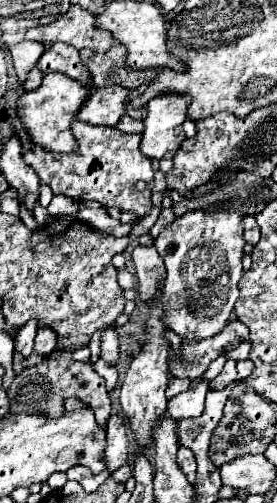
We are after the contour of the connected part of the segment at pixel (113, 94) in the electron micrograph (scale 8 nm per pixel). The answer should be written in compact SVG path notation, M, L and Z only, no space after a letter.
M119 85L93 89L77 117L91 125L115 127L119 119L125 115L127 97L129 97L129 91Z

